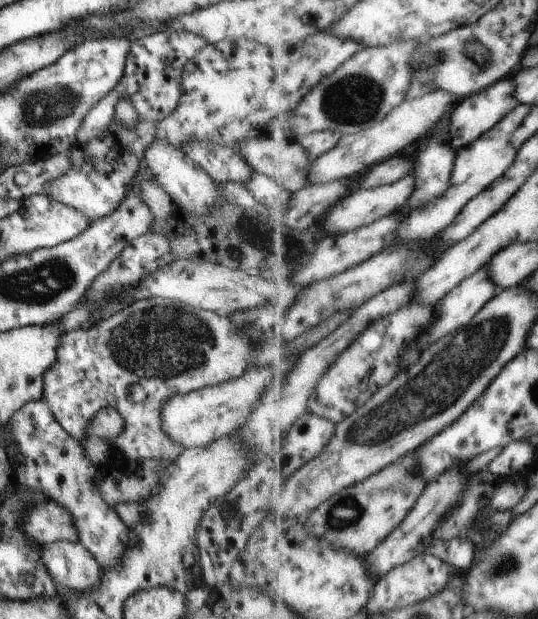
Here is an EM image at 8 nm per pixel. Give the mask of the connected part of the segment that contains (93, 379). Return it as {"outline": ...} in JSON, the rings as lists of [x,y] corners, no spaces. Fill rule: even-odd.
{"outline":[[[142,299],[131,302],[122,310],[102,319],[94,327],[76,329],[61,336],[55,361],[42,375],[43,396],[54,418],[75,439],[85,437],[87,422],[101,408],[112,407],[123,420],[123,431],[110,440],[114,451],[132,462],[140,459],[173,461],[185,448],[174,442],[161,427],[159,417],[166,401],[174,395],[183,395],[207,386],[214,386],[239,377],[251,364],[255,346],[248,335],[232,326],[227,315],[205,311],[175,300]],[[138,382],[146,390],[146,398],[140,404],[128,404],[126,390]]]}

